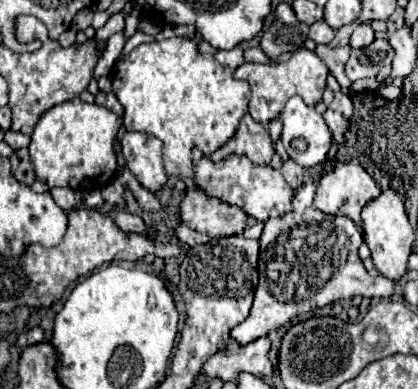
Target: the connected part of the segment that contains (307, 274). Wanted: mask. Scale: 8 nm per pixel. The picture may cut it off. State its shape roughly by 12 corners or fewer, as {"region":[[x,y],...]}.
{"region":[[316,180],[264,222],[248,344],[328,304],[392,298],[362,232],[314,208]]}

